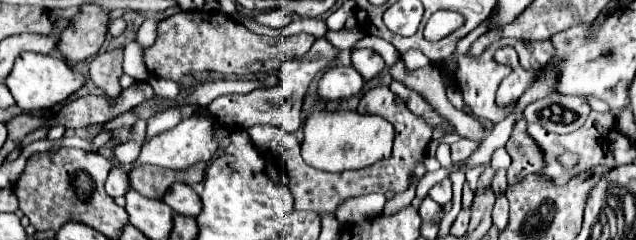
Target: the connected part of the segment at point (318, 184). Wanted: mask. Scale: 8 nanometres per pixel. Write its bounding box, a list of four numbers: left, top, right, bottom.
[249,85,433,213]

